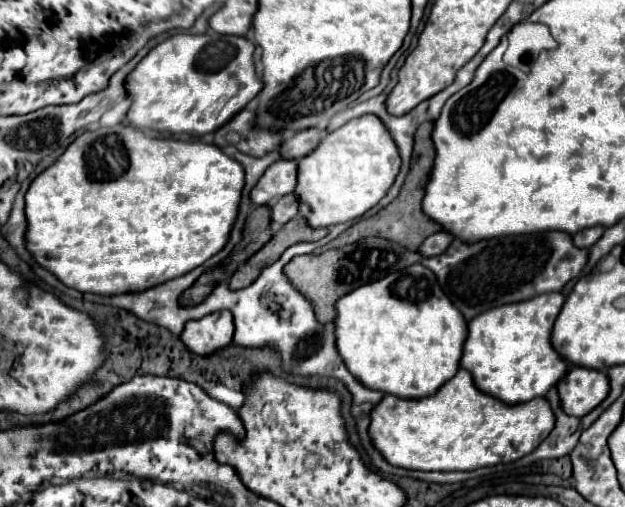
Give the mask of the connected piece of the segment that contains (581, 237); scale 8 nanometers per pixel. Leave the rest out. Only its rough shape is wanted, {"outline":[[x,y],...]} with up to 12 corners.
{"outline":[[593,226],[573,236],[579,248],[591,248],[603,234],[603,226]]}

